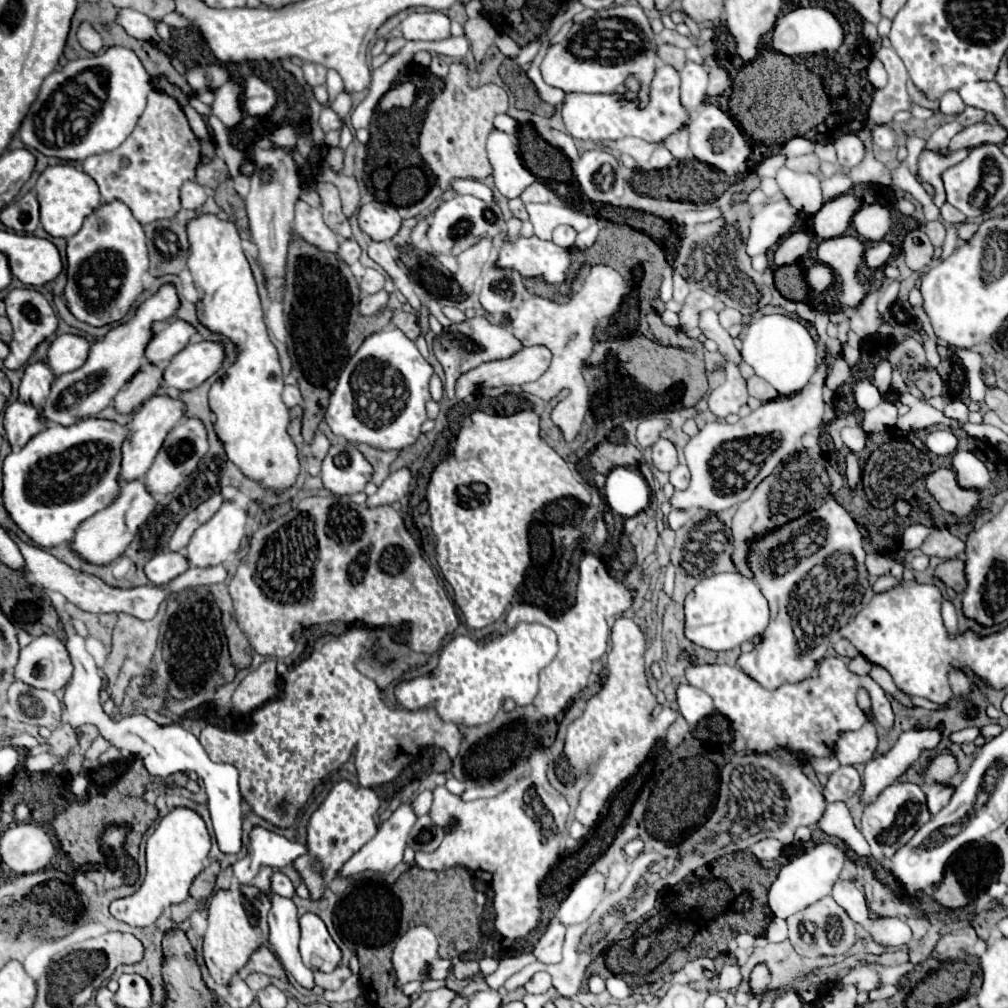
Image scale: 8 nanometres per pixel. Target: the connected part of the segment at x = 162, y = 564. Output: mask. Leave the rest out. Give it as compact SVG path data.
M165 550L157 556L153 556L145 564L145 574L147 574L149 582L161 586L161 584L167 584L169 580L177 578L179 574L183 574L187 568L189 568L189 562L187 562L185 556Z

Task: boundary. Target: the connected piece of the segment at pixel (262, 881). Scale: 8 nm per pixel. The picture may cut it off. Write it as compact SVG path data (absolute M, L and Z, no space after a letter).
M269 866L261 868L257 872L257 876L253 878L253 886L263 892L269 902L271 902L271 910L269 910L269 942L273 944L273 950L277 952L277 956L281 958L283 966L287 968L287 972L305 988L311 988L313 986L313 970L309 970L303 962L301 962L301 956L299 956L299 950L297 950L297 944L299 944L299 916L297 916L297 906L293 904L293 900L289 898L283 898L279 894L273 892L271 888L271 876L273 876L273 870Z

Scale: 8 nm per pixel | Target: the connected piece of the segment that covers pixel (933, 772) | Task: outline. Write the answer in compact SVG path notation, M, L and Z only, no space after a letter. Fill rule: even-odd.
M943 752L939 754L931 764L929 768L923 772L925 778L935 778L937 782L945 782L949 784L953 780L953 776L957 776L957 762L955 758L951 756L951 752Z

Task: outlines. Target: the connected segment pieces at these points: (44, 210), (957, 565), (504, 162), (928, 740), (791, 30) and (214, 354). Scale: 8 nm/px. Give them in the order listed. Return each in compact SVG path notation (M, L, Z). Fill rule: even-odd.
M73 164L47 166L45 172L37 180L35 192L41 206L41 224L47 230L47 234L57 236L57 238L73 236L83 226L85 216L89 216L101 204L97 182L93 182L89 174L85 174L81 168Z
M955 558L955 562L941 562L935 568L935 576L955 592L965 590L965 572L963 572L963 562Z
M495 128L489 134L487 156L493 166L495 186L507 198L517 198L529 184L537 180L531 174L531 170L523 166L515 146L515 138L507 132L501 132Z
M933 726L933 728L913 728L913 730L903 732L903 734L899 736L899 740L895 742L895 746L893 746L887 754L883 754L883 756L873 758L871 762L867 762L865 774L863 774L863 790L861 790L861 794L859 794L861 804L863 804L863 806L873 804L873 802L877 800L877 796L879 796L887 786L895 784L895 782L897 782L897 780L899 780L899 778L915 764L915 760L921 758L923 752L937 748L939 742L941 742L941 738L943 738L943 726Z
M799 6L781 18L777 18L773 32L771 32L771 48L785 56L799 56L799 54L819 54L819 52L835 52L845 38L843 24L821 6Z
M199 340L185 346L177 356L171 358L163 374L163 384L177 390L191 390L213 376L227 356L223 342Z

